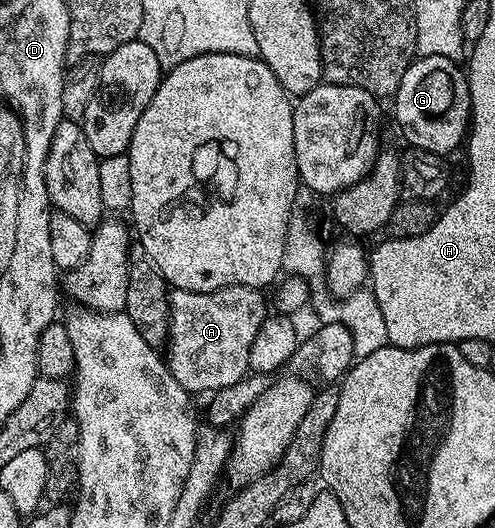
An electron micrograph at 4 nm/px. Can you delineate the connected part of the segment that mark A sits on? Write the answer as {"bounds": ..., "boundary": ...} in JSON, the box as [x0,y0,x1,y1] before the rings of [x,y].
{"bounds":[164,285,268,393],"boundary":[[[232,285],[208,293],[171,290],[170,338],[164,358],[172,377],[184,390],[213,393],[246,378],[252,343],[268,318],[262,295],[265,294],[259,288],[248,285]]]}

